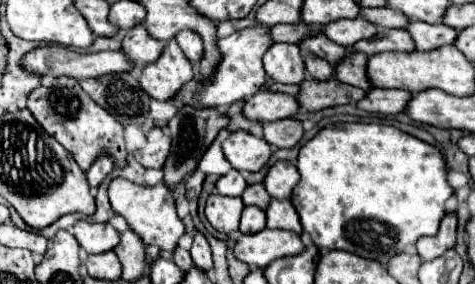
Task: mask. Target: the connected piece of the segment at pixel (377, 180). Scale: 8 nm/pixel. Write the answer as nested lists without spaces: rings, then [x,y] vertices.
[[[340,122],[324,126],[300,148],[296,166],[302,178],[292,192],[292,202],[314,244],[328,250],[346,250],[384,266],[392,256],[404,252],[408,244],[438,232],[440,220],[446,216],[446,200],[454,194],[448,184],[444,154],[436,146],[384,124]]]

